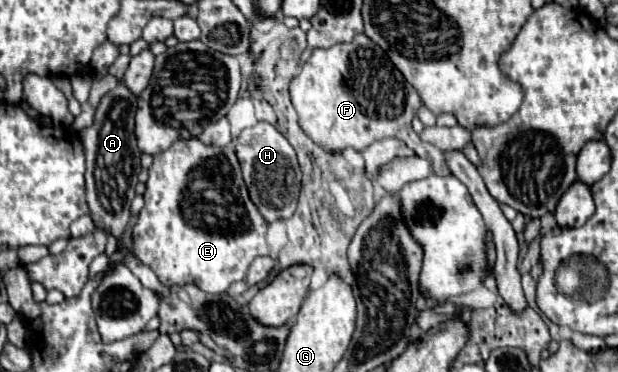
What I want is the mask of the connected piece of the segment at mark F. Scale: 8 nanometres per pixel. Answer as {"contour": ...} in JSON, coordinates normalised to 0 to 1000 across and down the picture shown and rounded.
{"contour":[[[587,89],[565,116],[510,132],[503,159],[487,180],[487,196],[471,218],[471,272],[494,363],[532,411],[552,411],[565,395],[587,406],[613,374],[649,374],[675,417],[701,427],[704,465],[727,465],[714,406],[684,384],[665,341],[681,261],[655,218],[623,137]]]}

